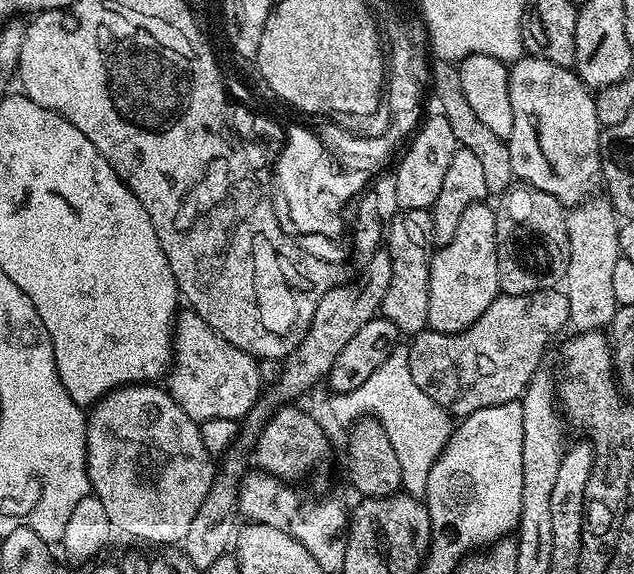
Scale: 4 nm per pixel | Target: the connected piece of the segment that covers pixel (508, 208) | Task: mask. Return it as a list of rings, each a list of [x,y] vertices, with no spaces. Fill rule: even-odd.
[[[521,182],[502,192],[495,211],[497,273],[506,296],[526,296],[544,288],[557,288],[569,265],[569,231],[566,205],[538,188]]]

